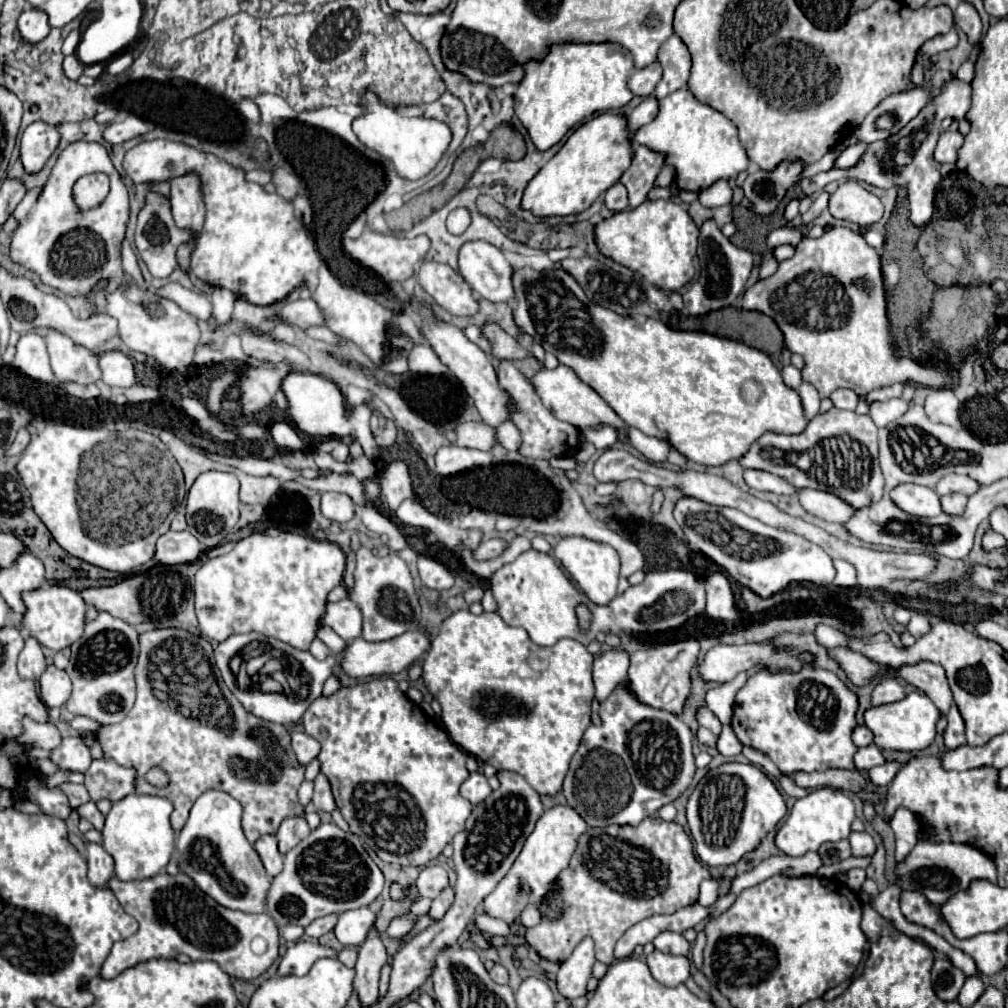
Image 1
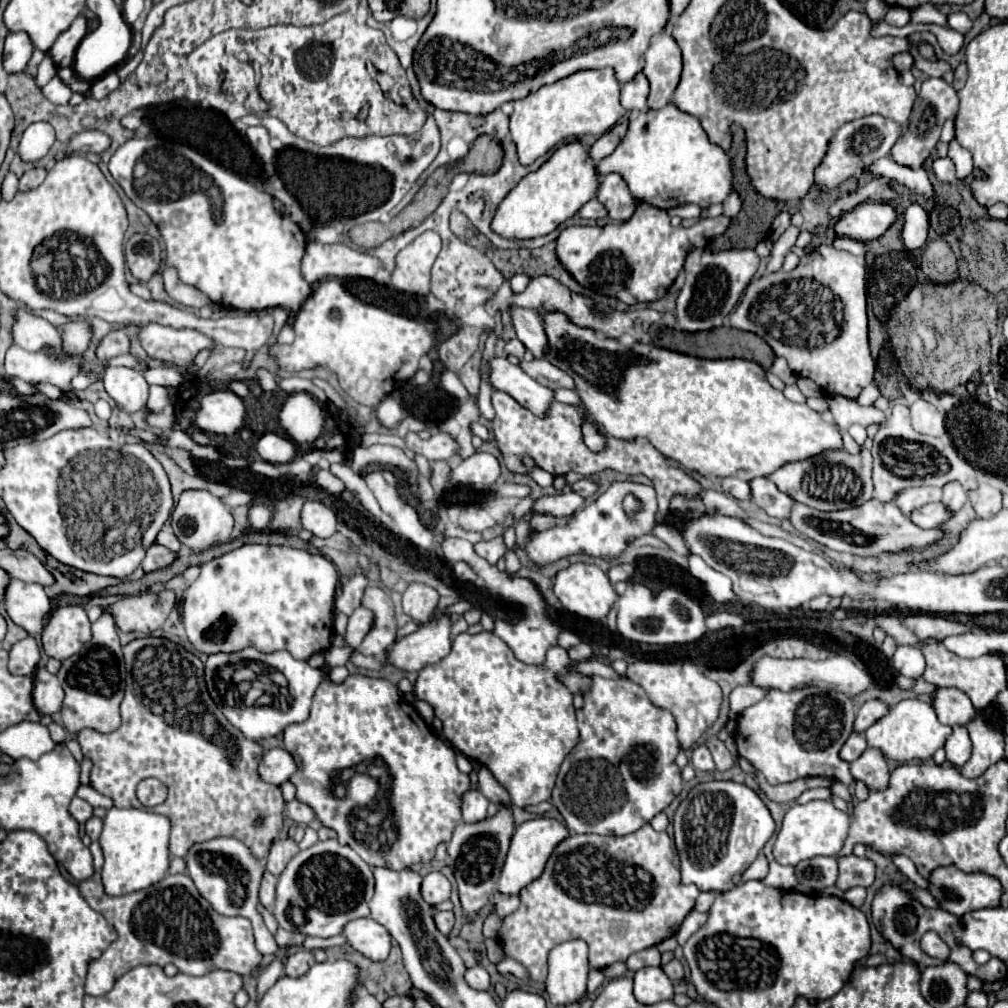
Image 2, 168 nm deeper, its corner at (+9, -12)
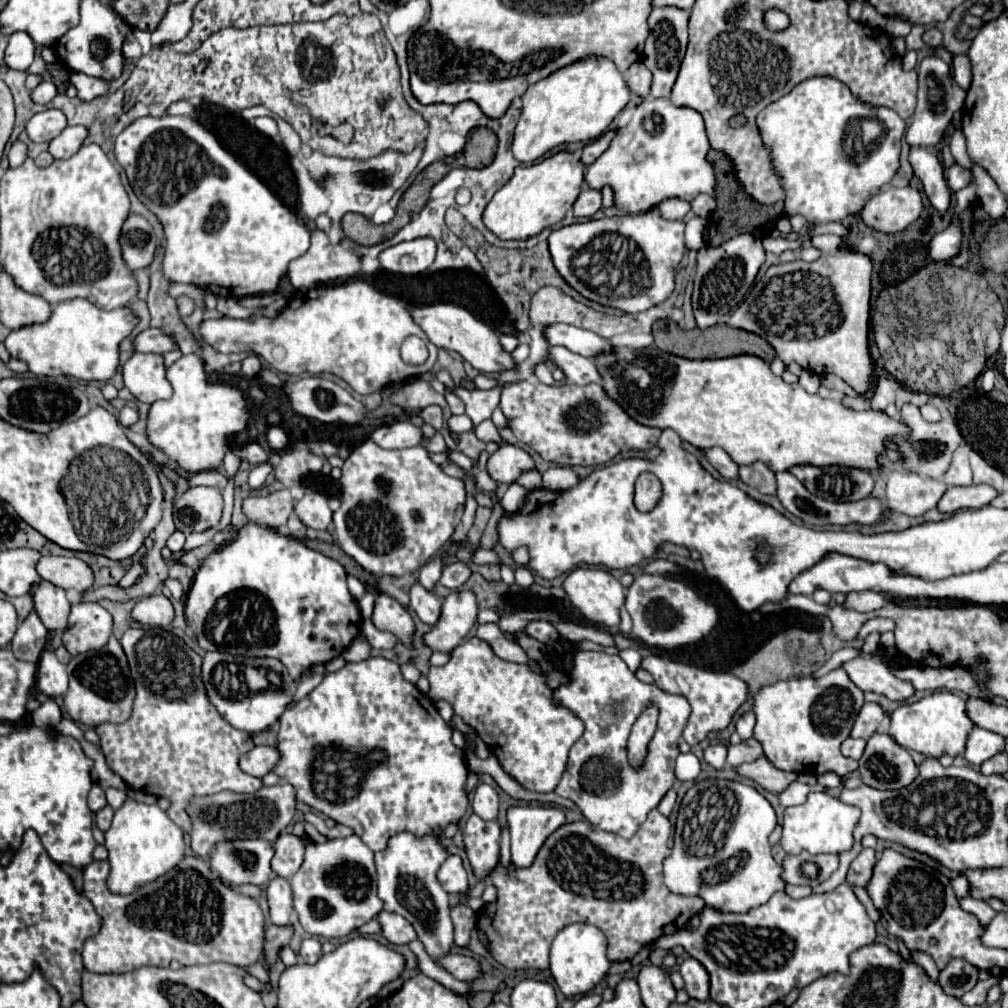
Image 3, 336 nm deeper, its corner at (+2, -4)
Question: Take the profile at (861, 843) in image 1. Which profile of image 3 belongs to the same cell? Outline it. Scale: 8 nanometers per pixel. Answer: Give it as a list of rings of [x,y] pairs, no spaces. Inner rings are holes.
[[[861,849],[861,853],[855,857],[855,861],[849,867],[847,883],[849,885],[861,885],[861,887],[865,887],[871,881],[871,877],[873,877],[875,863],[877,863],[875,851],[873,849]]]

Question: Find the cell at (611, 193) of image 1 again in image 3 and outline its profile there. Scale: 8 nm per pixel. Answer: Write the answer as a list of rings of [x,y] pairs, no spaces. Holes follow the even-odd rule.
[[[585,187],[573,205],[575,217],[593,217],[601,209],[601,201],[603,201],[601,191]]]

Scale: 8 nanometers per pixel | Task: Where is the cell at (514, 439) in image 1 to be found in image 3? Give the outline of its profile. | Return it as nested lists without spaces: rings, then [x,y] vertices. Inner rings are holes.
[[[453,415],[453,417],[449,419],[449,429],[455,431],[455,433],[459,433],[459,431],[469,431],[471,427],[473,427],[473,423],[471,423],[471,419],[469,419],[467,415]]]

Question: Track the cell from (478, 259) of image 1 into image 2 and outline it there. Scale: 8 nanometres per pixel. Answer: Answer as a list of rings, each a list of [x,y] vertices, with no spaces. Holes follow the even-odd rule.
[[[512,307],[510,315],[516,327],[516,335],[524,343],[524,347],[530,349],[534,357],[544,357],[548,347],[548,337],[544,333],[542,317],[532,309],[520,309],[520,307]]]

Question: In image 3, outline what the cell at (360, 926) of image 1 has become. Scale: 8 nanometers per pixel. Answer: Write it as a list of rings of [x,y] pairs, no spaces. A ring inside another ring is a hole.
[[[381,911],[377,917],[375,917],[381,925],[381,935],[393,943],[393,945],[405,945],[409,941],[415,939],[415,933],[413,933],[413,927],[397,913],[387,913],[387,911]]]

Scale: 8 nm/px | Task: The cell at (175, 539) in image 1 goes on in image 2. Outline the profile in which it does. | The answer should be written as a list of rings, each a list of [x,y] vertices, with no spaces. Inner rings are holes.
[[[152,545],[150,549],[146,549],[142,569],[144,569],[144,573],[150,573],[150,571],[156,571],[156,569],[168,567],[174,559],[176,559],[176,555],[170,549],[166,549],[162,545]]]

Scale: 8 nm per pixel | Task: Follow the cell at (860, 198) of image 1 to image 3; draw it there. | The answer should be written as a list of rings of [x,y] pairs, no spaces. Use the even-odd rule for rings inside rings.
[[[885,187],[861,209],[861,221],[883,233],[897,233],[911,225],[923,211],[921,195],[911,187]]]

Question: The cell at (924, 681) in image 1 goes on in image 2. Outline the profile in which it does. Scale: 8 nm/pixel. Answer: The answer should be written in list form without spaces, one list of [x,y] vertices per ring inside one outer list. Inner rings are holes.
[[[940,687],[934,693],[934,709],[940,717],[940,721],[944,725],[962,725],[966,727],[970,721],[974,721],[974,717],[982,717],[984,713],[974,709],[970,697],[966,693],[962,693],[960,689],[952,689],[952,687]]]

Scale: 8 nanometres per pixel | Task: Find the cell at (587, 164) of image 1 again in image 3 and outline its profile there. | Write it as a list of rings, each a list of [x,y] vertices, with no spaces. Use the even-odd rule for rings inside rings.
[[[559,151],[539,163],[519,165],[507,185],[503,185],[487,205],[483,223],[499,239],[527,239],[547,227],[557,225],[577,201],[585,185],[585,163],[569,151]]]

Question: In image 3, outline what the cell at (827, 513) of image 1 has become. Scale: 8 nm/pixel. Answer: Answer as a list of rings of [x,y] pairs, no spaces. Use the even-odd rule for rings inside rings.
[[[753,463],[747,467],[739,467],[739,477],[749,487],[759,489],[763,495],[777,495],[777,479],[775,473],[765,463]]]

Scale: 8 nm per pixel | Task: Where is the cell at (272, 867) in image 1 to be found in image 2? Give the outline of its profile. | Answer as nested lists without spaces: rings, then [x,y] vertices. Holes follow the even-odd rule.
[[[266,871],[264,877],[262,877],[262,885],[260,885],[260,903],[262,903],[266,909],[272,909],[272,905],[274,905],[276,883],[278,883],[278,879]]]

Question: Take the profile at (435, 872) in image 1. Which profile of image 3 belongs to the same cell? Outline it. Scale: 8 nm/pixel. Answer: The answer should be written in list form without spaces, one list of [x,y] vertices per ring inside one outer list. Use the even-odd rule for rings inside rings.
[[[457,855],[447,857],[447,861],[441,865],[437,873],[437,879],[447,893],[465,893],[467,891],[467,871],[463,867],[461,857]]]

